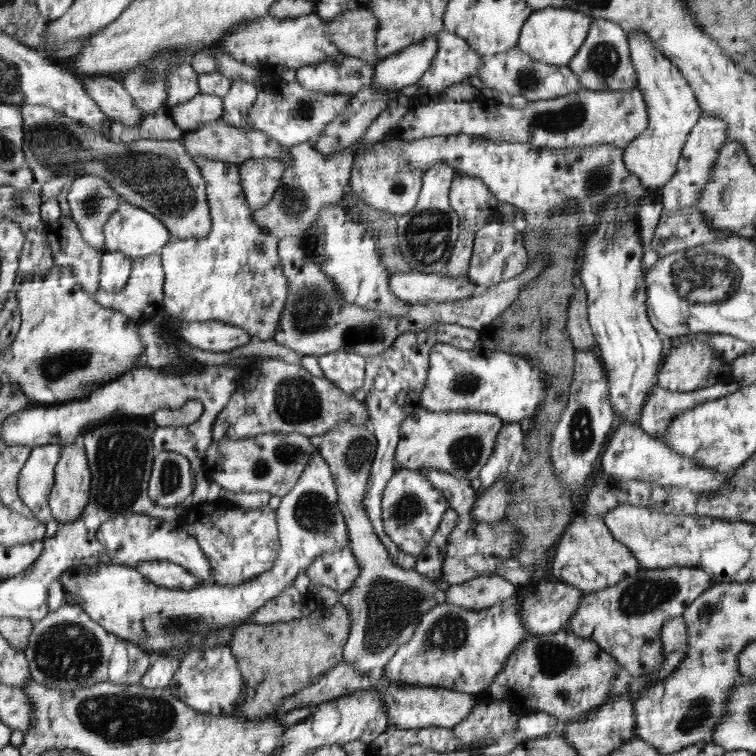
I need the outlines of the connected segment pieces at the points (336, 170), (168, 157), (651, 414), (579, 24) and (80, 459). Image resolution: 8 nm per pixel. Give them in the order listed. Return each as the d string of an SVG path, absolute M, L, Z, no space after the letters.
M311 142L288 146L293 161L283 174L281 188L270 204L253 211L253 221L276 239L285 237L301 237L310 229L324 208L336 204L344 196L344 186L351 178L353 156L352 147L344 148L332 155L322 154L312 148Z
M32 104L20 107L24 120L23 151L35 184L41 187L43 202L56 202L62 190L76 180L76 175L86 172L108 180L125 202L143 207L162 219L171 237L179 241L196 243L211 234L212 217L206 180L182 141L142 139L114 143L108 134L96 133L60 111Z
M728 382L698 391L682 393L670 392L656 384L643 406L639 426L652 438L660 440L667 433L673 417L677 414L689 410L695 404L728 396L739 388L740 386L735 383Z
M552 8L535 11L527 18L520 33L520 50L530 54L536 62L544 62L561 67L570 65L576 53L583 47L592 25L592 16L580 11Z
M82 443L63 445L50 496L51 513L60 526L76 521L87 508L92 481L88 454Z

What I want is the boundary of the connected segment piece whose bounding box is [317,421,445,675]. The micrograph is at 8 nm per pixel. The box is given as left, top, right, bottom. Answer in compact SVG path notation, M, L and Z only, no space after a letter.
M341 422L335 429L324 433L317 440L317 445L338 484L339 507L346 516L350 532L349 545L359 562L359 575L340 600L351 611L351 634L345 644L344 658L363 675L380 675L399 646L415 636L423 616L438 604L434 594L445 590L443 580L440 573L427 576L416 569L406 570L398 566L371 526L363 501L367 498L368 477L378 448L374 430L366 424L356 426L354 422Z

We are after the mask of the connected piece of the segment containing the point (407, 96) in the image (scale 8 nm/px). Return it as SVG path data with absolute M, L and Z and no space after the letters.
M442 30L438 38L439 50L431 62L431 68L420 77L420 80L415 85L404 87L399 92L397 104L407 106L410 110L421 107L424 103L437 102L444 88L448 88L456 84L456 82L464 82L464 80L470 82L472 77L476 77L476 70L480 68L484 55L479 54L464 38L460 38L457 34Z

